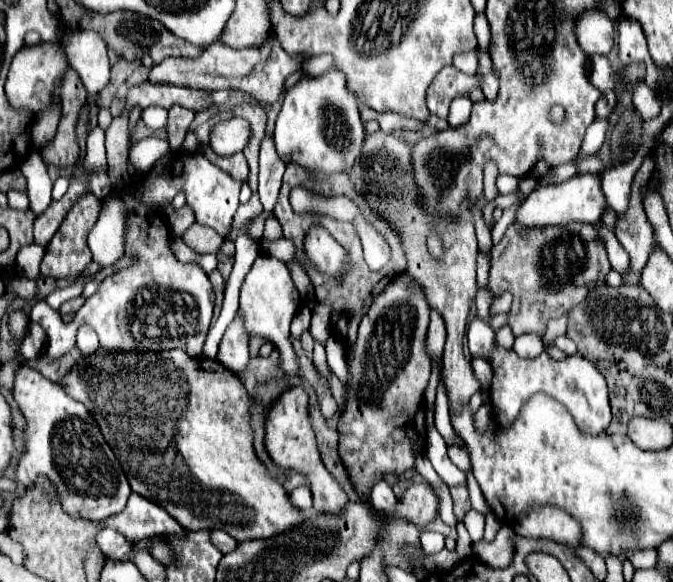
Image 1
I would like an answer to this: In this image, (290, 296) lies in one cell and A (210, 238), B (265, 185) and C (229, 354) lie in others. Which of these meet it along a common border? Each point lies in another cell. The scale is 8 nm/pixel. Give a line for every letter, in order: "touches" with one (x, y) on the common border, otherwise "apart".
A: apart
B: apart
C: touches (243, 322)

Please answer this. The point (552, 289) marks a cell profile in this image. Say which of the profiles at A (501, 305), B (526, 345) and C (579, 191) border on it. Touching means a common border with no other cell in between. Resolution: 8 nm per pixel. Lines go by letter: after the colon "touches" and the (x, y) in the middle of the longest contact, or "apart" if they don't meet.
A: touches (509, 293)
B: touches (534, 334)
C: touches (554, 224)

